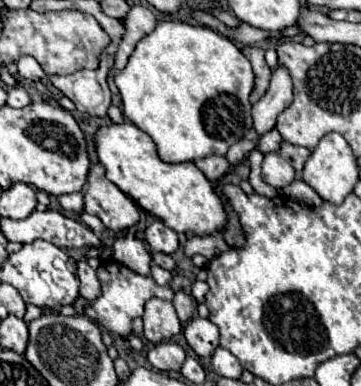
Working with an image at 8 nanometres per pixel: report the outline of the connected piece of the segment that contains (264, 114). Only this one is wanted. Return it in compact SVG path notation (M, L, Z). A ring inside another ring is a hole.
M278 67L272 73L270 89L268 93L252 105L252 117L254 117L254 129L258 135L264 135L276 127L276 117L290 105L292 101L292 81L286 69Z

